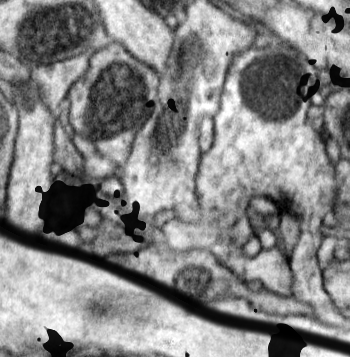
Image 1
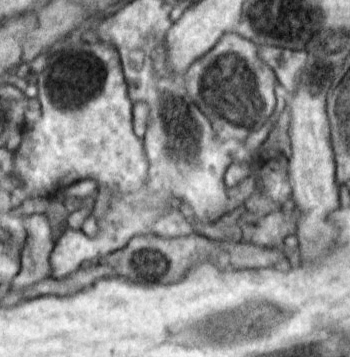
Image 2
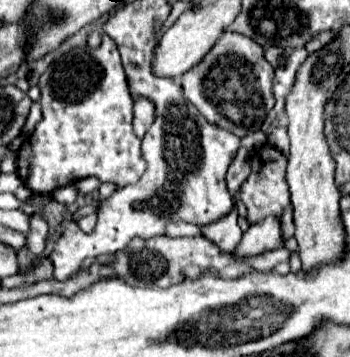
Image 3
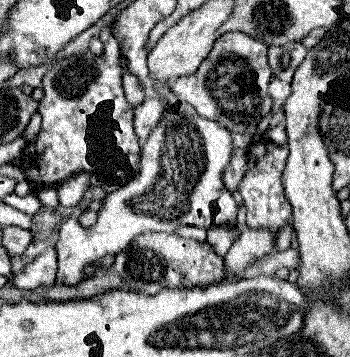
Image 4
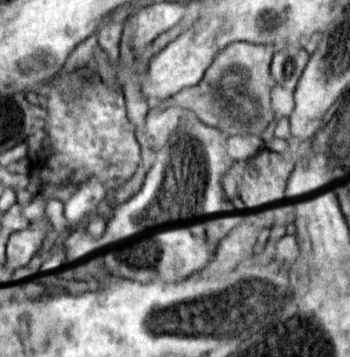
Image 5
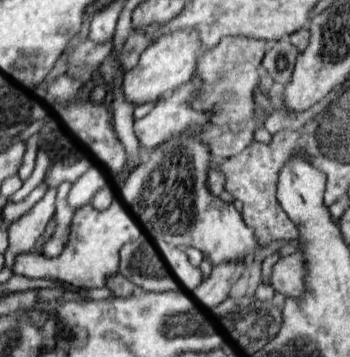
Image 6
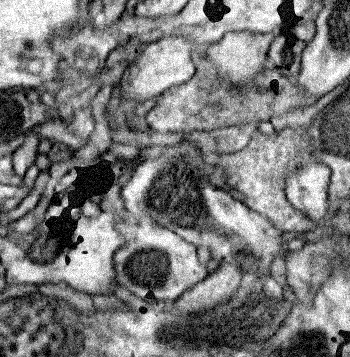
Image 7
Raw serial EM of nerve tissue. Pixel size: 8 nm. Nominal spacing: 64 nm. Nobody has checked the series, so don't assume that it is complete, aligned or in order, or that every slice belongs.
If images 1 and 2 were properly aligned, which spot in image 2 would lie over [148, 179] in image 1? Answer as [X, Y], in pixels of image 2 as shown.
[197, 168]

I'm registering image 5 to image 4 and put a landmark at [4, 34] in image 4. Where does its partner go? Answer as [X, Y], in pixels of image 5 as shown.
[6, 40]

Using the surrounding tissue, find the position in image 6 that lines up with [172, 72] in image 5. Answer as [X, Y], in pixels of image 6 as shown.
[164, 66]

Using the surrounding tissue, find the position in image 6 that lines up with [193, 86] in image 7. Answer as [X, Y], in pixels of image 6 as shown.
[187, 92]

